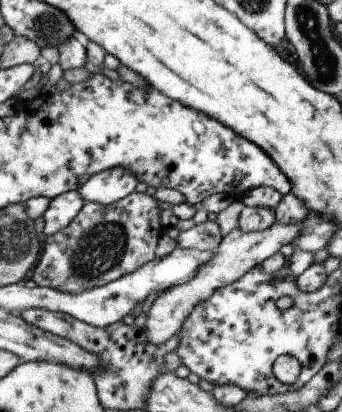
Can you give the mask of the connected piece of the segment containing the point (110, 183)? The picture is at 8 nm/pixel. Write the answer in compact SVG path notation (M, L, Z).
M119 166L95 174L79 192L86 202L110 206L134 194L140 181L135 173Z

